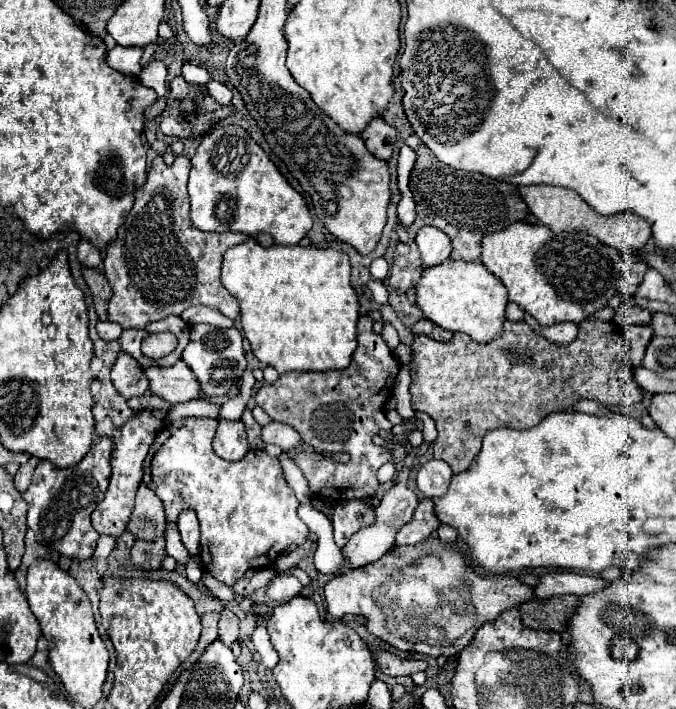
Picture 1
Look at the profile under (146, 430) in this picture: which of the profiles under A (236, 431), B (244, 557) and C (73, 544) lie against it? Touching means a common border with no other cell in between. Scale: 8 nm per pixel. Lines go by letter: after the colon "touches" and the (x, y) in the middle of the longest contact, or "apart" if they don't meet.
A: apart
B: touches (148, 451)
C: touches (105, 490)

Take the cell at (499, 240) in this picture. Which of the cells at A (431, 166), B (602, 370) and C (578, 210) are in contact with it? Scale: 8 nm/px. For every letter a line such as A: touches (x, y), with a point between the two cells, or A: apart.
A: touches (496, 231)
B: touches (584, 318)
C: touches (585, 233)

